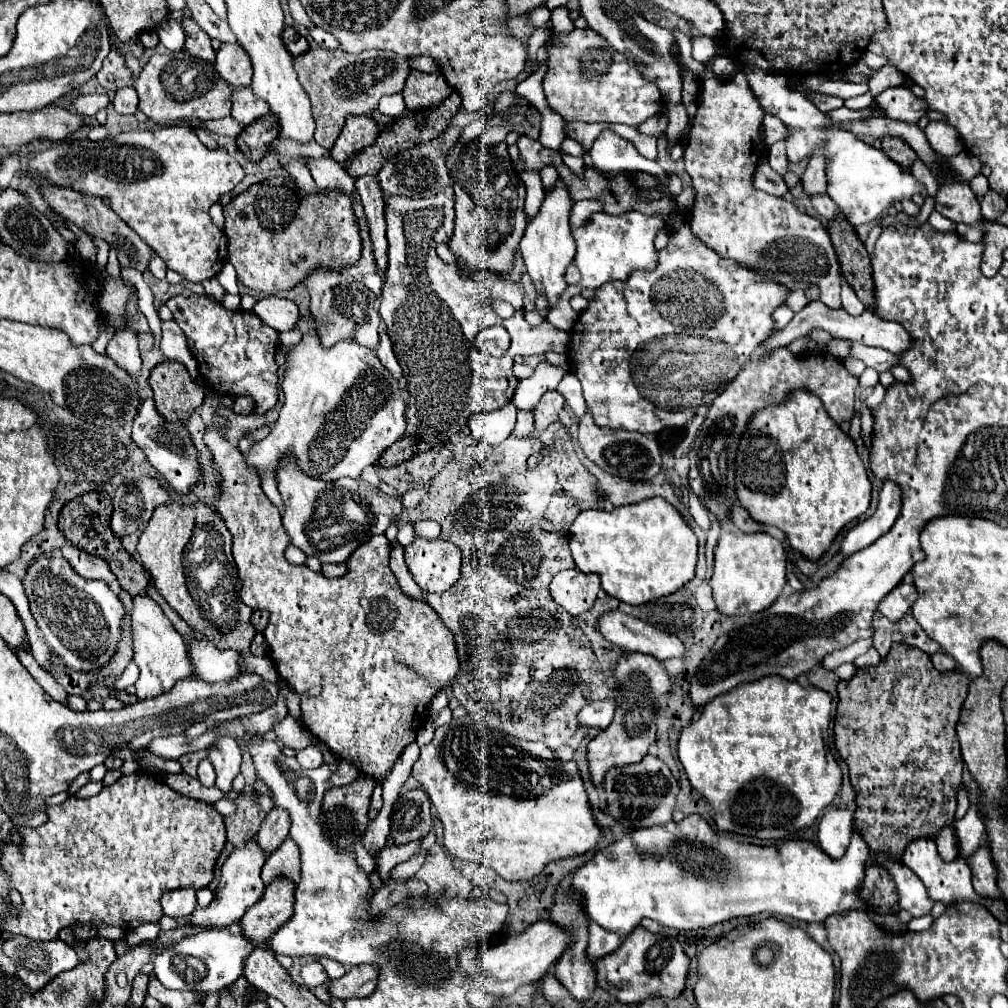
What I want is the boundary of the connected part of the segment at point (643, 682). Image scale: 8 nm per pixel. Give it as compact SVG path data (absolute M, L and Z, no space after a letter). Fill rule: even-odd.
M625 653L615 669L617 685L621 687L615 695L617 709L611 725L601 731L595 739L587 745L587 761L589 761L589 773L591 783L601 785L605 781L605 775L611 767L623 767L631 763L639 763L647 753L651 743L655 741L655 721L659 713L657 699L667 695L671 689L671 675L665 671L663 663L653 659L651 655L643 653Z

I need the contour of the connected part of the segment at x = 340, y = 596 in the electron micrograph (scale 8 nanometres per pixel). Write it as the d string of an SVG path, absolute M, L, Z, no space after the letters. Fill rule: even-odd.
M215 415L213 425L205 433L205 443L223 477L223 495L217 499L217 513L233 533L233 557L243 581L241 601L251 609L267 609L271 613L263 635L271 647L277 673L301 695L303 727L325 743L337 759L347 763L355 761L353 767L359 773L381 783L401 751L415 741L415 731L425 721L429 701L439 689L451 687L451 681L457 675L459 659L453 633L425 601L413 599L401 591L389 569L391 545L385 535L375 535L371 541L359 545L347 559L349 571L339 579L327 579L307 565L291 565L285 559L289 537L281 525L281 513L263 493L259 473L247 469L245 455L237 445L231 445L225 439L221 431L225 425L227 421L221 415ZM311 687L321 687L317 697L307 695Z

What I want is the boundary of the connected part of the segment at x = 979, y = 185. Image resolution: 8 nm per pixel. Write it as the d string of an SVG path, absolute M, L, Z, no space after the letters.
M977 175L975 179L971 179L969 185L971 185L973 193L979 195L979 197L983 197L987 191L991 191L991 187L989 187L989 183L987 183L987 177L983 177L983 175Z

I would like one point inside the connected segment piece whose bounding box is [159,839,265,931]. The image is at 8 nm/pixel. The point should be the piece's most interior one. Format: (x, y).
(240, 886)

